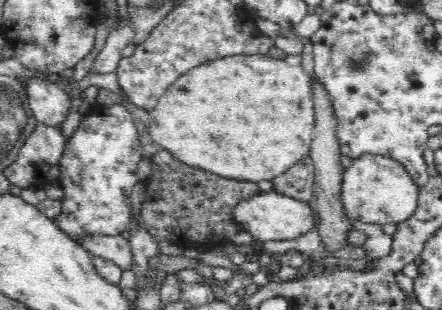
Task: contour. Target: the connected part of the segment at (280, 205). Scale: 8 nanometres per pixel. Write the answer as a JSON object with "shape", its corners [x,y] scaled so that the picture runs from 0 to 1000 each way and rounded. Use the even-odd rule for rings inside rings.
{"shape":[[[590,623],[575,642],[550,648],[529,674],[529,700],[554,745],[577,765],[579,781],[590,777],[652,777],[692,758],[710,739],[715,719],[715,681],[706,674],[697,648],[670,645],[663,635],[633,623]]]}

